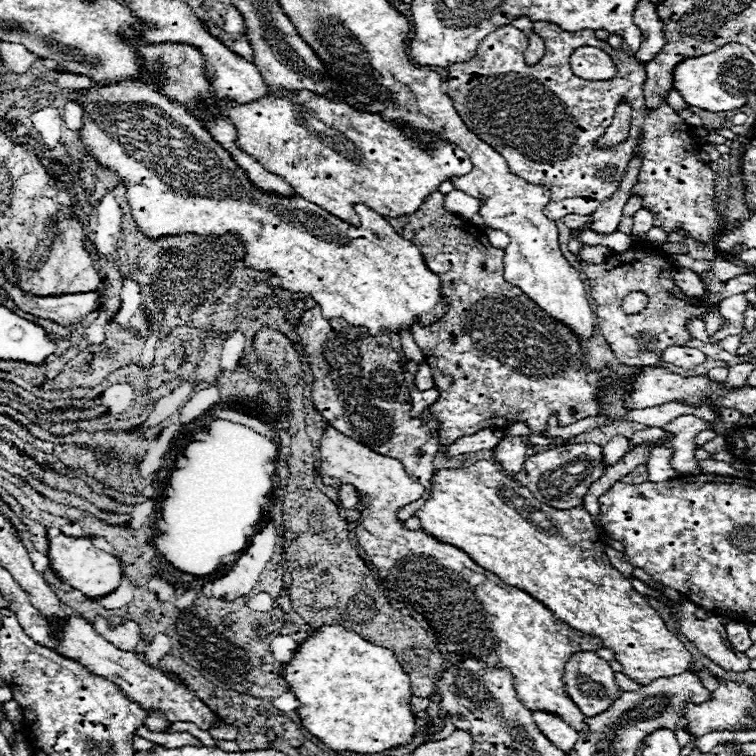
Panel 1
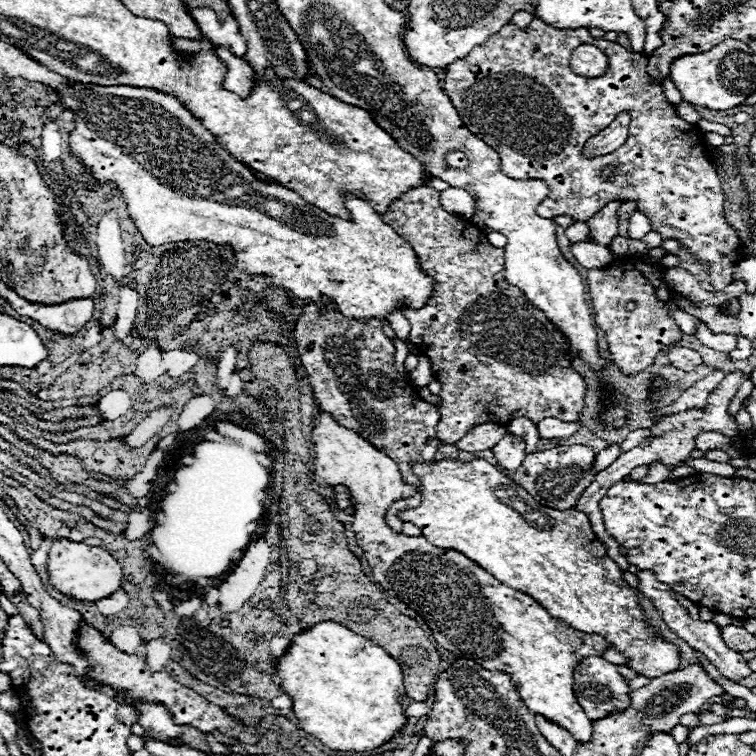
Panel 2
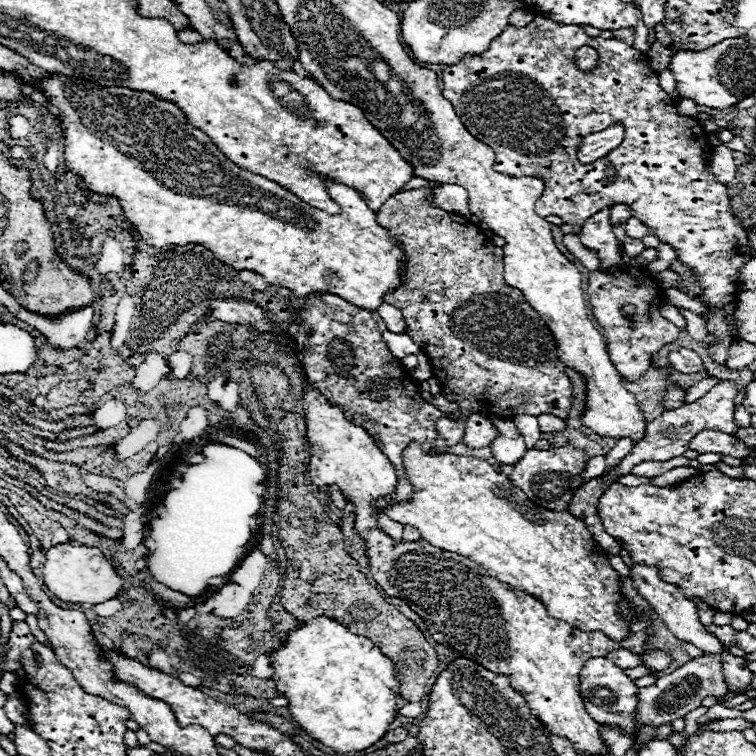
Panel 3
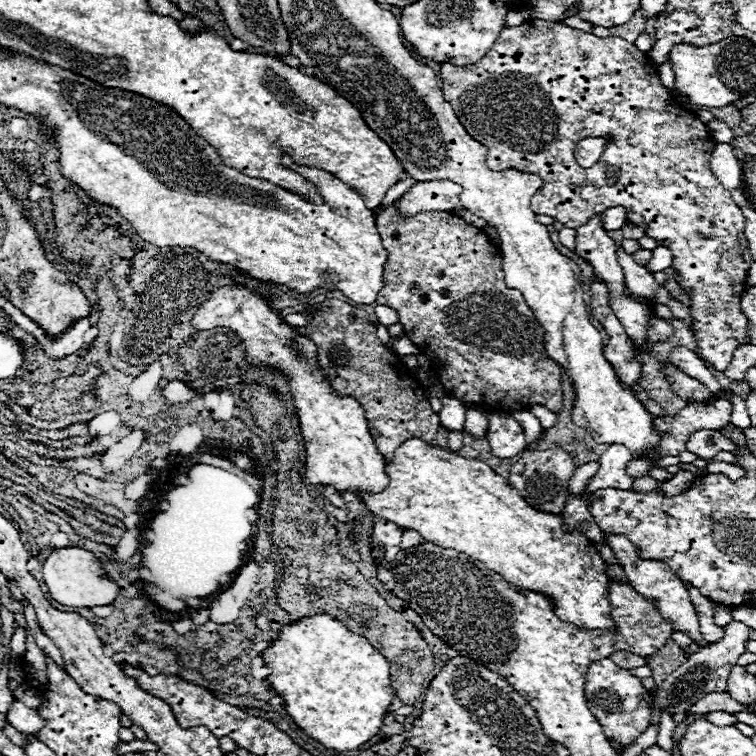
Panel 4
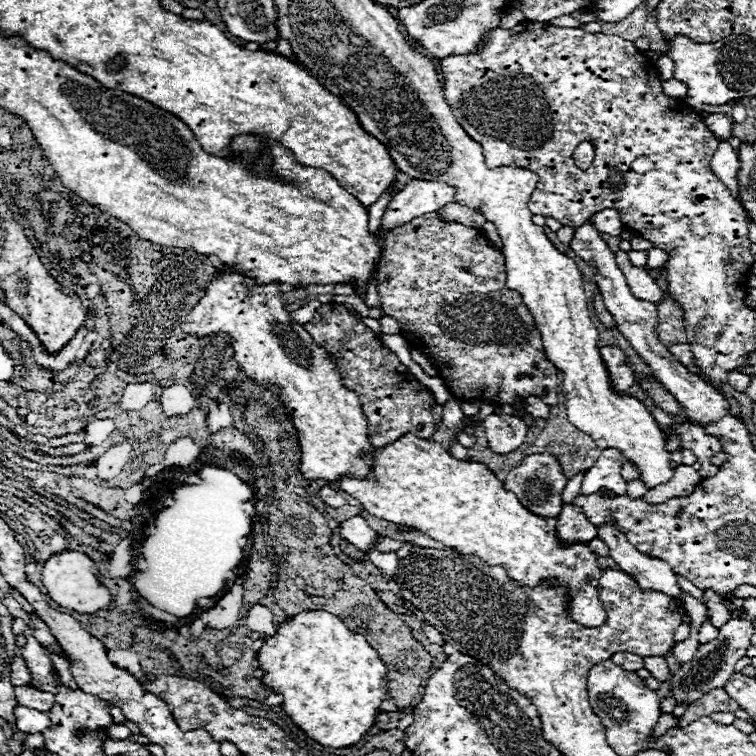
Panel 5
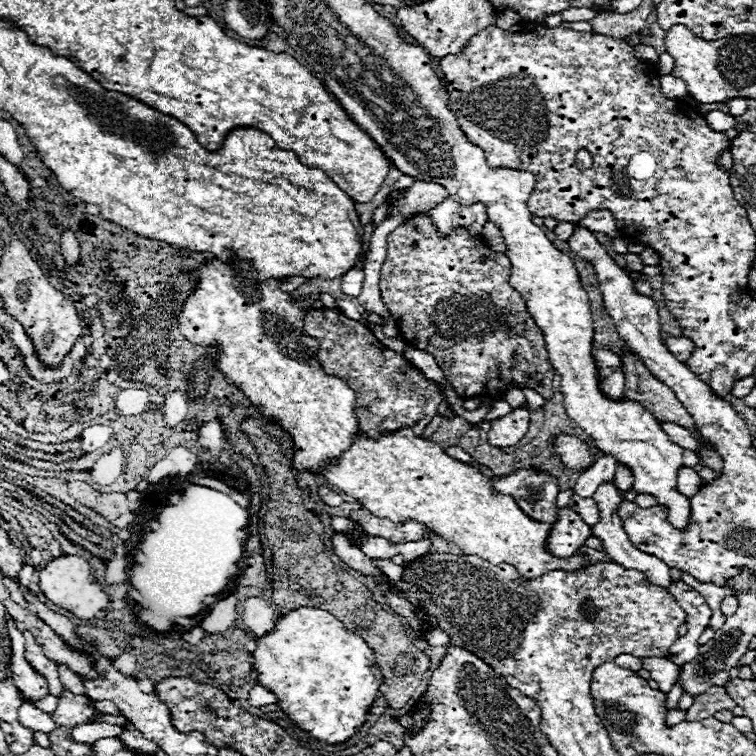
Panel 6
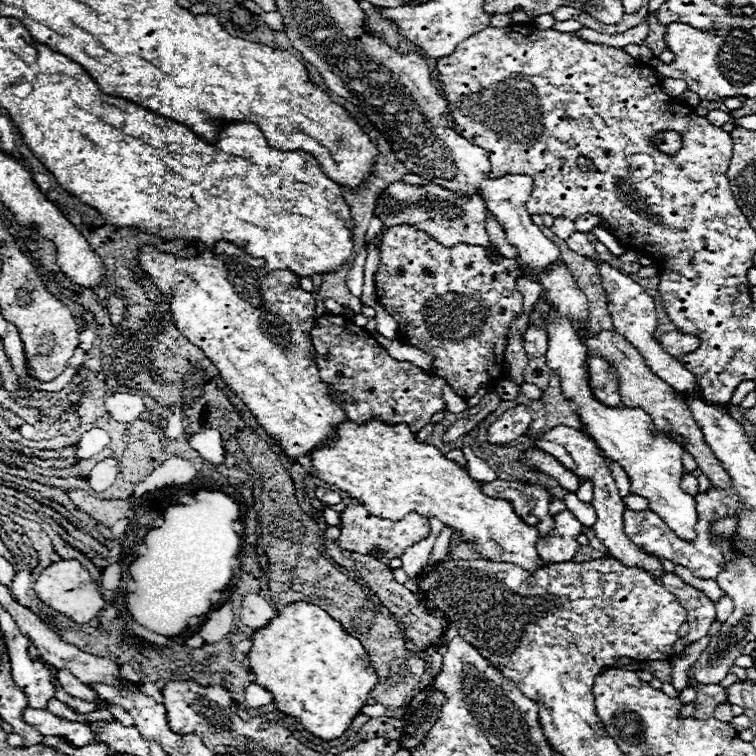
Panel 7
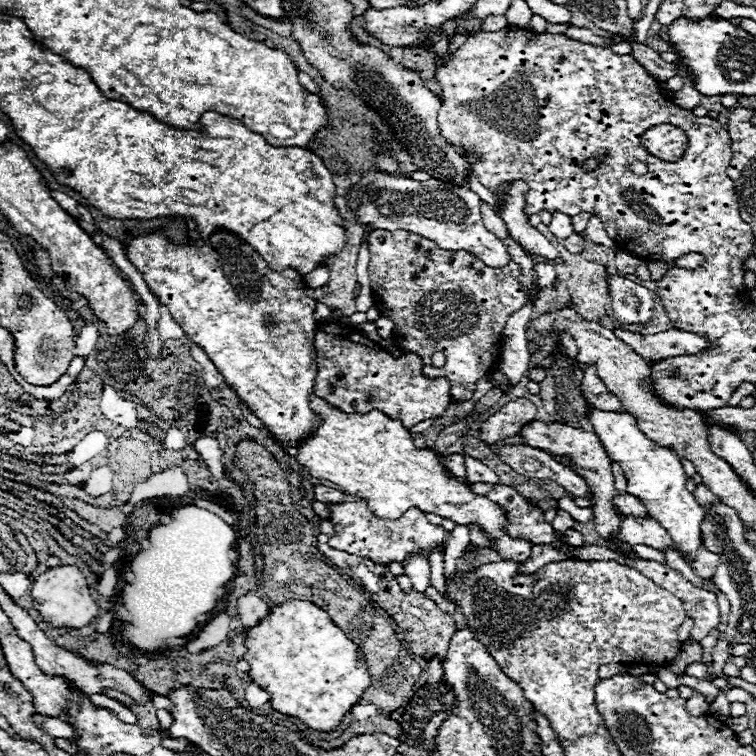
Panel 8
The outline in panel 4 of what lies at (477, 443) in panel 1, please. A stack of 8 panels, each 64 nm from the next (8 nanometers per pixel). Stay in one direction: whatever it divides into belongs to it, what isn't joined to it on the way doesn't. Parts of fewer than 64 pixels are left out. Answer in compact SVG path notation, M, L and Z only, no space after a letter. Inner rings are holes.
M466 408L466 424L464 424L464 430L468 434L472 434L474 438L478 436L484 436L486 434L486 414L480 410L480 408Z

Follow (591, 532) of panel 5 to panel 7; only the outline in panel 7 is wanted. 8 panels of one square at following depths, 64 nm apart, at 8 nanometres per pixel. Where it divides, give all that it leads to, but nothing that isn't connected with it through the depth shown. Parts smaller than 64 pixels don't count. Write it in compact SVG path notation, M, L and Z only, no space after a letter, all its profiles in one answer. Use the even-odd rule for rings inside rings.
M564 510L554 516L554 530L548 538L538 540L536 552L540 560L548 562L568 562L578 550L576 536L582 534L582 524L572 516L572 512Z

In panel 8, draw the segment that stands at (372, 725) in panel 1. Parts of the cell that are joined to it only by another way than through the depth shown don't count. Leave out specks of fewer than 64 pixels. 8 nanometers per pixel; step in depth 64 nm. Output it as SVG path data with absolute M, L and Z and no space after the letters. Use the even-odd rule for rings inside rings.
M288 600L280 606L274 606L266 618L248 628L244 646L246 652L242 658L250 662L248 674L252 676L254 684L262 686L270 694L270 706L282 714L300 718L308 728L314 730L332 730L372 682L372 676L366 670L364 654L358 650L358 646L338 626L334 626L322 608L312 602Z

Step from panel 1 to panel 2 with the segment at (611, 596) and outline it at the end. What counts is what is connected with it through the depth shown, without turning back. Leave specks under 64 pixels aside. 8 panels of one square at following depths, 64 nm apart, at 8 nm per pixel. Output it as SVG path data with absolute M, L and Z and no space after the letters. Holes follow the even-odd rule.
M440 460L440 462L416 462L416 476L420 476L420 506L408 508L398 514L402 522L412 522L422 530L422 536L440 548L452 548L480 564L486 572L496 576L502 584L526 592L538 600L550 616L564 620L580 632L604 636L612 648L626 654L630 660L628 668L636 670L640 676L656 678L674 672L680 664L678 648L658 636L652 626L644 622L642 608L636 602L634 590L622 580L620 568L606 556L604 546L596 540L590 528L588 516L584 512L554 510L538 504L524 488L520 488L512 478L496 470L486 460Z

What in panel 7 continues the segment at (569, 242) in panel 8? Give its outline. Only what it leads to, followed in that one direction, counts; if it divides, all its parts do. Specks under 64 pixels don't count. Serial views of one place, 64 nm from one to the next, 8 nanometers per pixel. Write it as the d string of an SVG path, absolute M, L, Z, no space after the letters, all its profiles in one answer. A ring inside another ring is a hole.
M574 232L570 238L566 238L566 244L572 252L580 254L580 256L588 256L592 258L596 252L594 252L594 246L590 244L588 240L588 234L586 232Z

